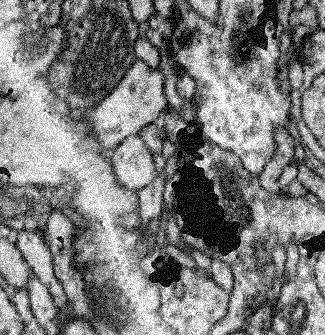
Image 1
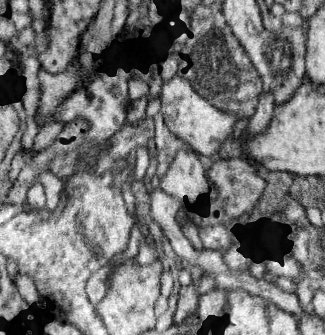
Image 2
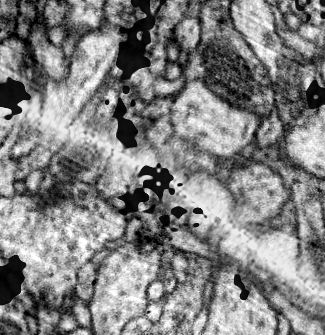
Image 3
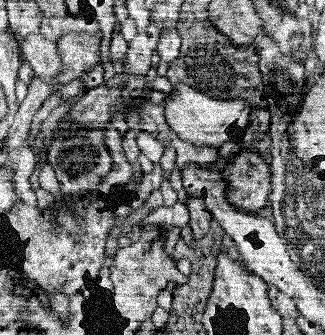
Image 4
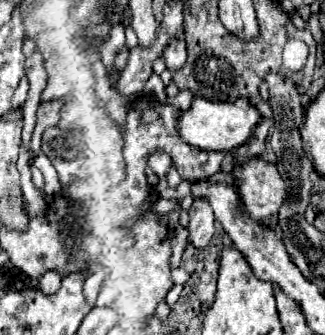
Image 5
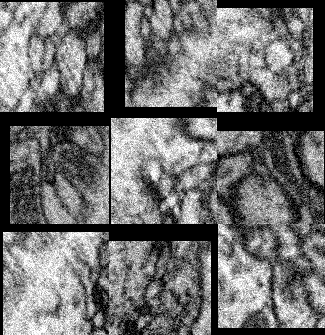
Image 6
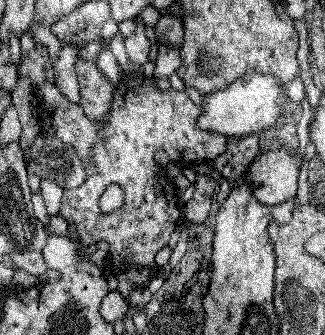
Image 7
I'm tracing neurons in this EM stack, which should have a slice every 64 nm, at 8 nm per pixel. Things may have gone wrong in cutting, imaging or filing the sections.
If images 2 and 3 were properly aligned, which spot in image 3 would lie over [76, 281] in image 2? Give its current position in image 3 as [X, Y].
[65, 276]

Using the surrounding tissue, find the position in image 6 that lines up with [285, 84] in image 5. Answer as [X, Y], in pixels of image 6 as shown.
[268, 88]

